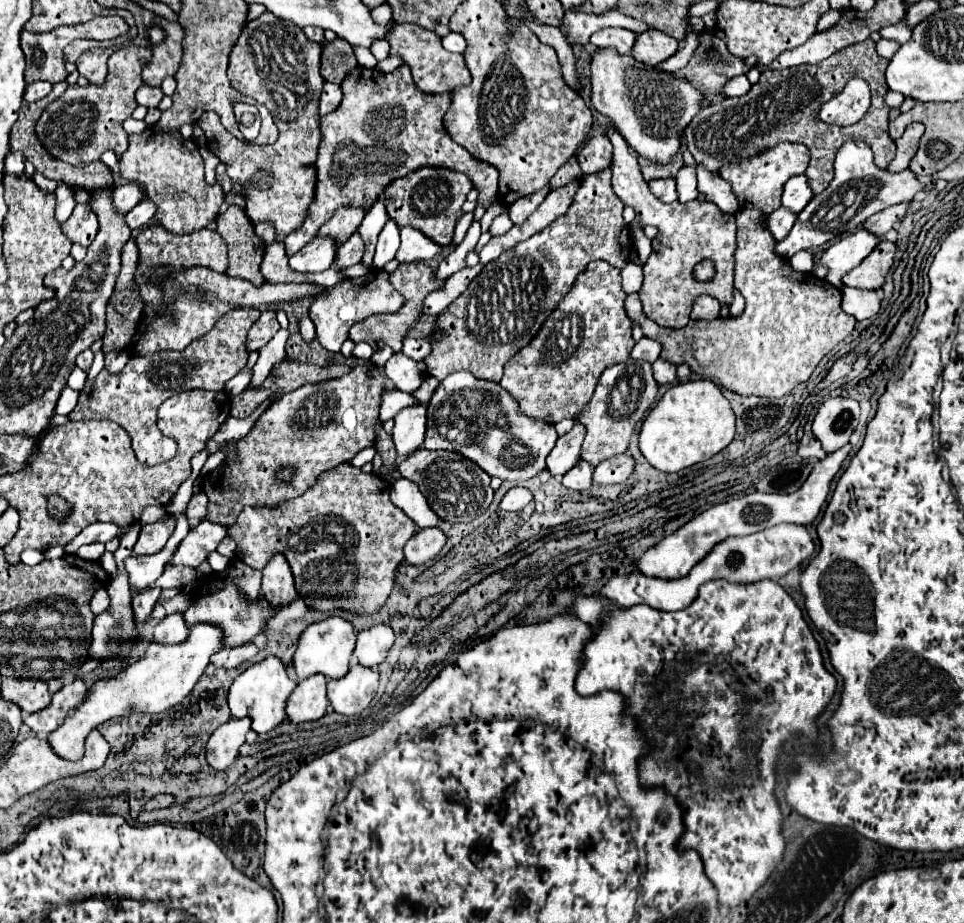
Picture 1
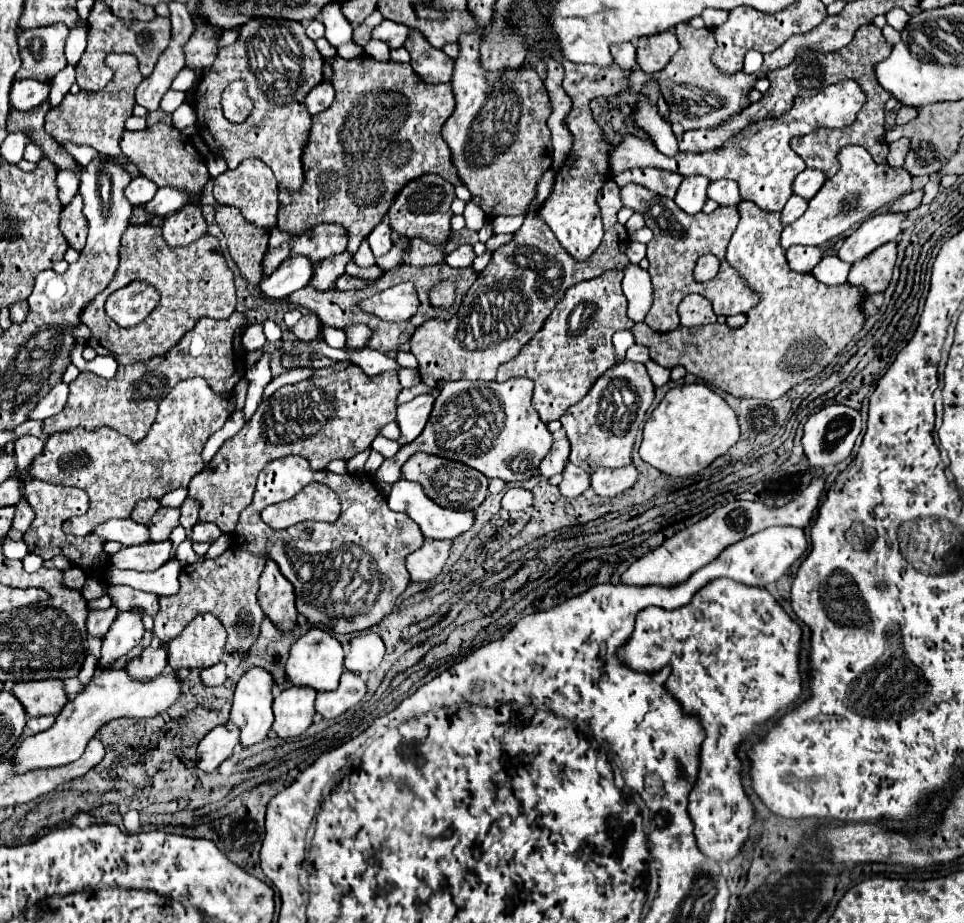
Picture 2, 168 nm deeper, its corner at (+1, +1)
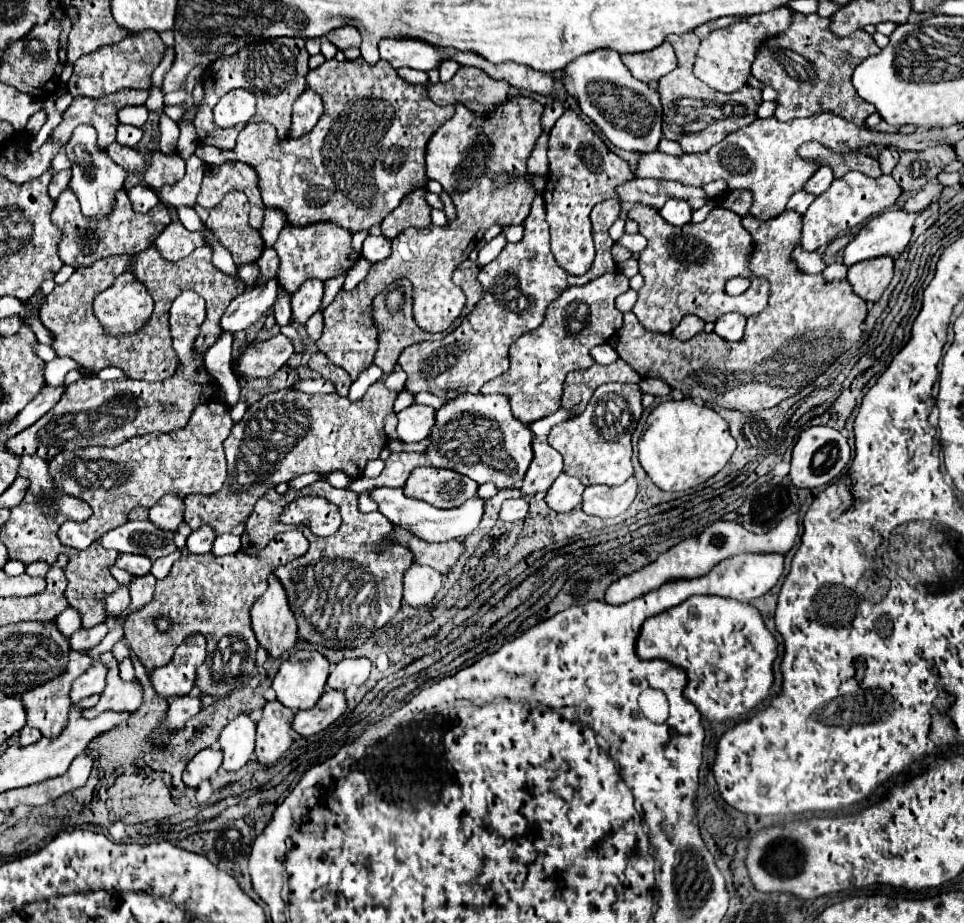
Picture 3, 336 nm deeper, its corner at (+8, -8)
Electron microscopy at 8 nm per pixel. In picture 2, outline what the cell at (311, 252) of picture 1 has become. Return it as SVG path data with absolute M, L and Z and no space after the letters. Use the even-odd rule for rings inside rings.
M289 256L281 262L281 266L261 282L261 290L265 296L271 298L285 298L293 290L299 290L301 286L307 286L313 278L313 262L305 256Z

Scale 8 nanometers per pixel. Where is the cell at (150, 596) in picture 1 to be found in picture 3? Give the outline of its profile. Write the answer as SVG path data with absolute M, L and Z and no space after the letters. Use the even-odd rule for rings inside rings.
M96 659L94 667L90 667L90 671L86 675L78 677L72 683L72 689L70 689L72 705L80 703L84 697L90 697L94 693L102 693L104 685L106 685L106 667L100 659Z

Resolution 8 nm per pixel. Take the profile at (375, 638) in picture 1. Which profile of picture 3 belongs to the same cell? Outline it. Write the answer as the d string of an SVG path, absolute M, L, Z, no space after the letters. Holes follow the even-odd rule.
M344 659L340 661L338 665L334 665L326 685L330 689L336 689L336 691L346 691L350 685L364 685L368 675L370 675L370 661L368 659Z

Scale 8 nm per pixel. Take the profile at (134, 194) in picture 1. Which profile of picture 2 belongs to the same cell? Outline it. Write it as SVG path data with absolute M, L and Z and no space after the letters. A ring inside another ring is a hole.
M139 176L139 178L131 180L131 184L125 188L125 198L133 206L143 206L145 202L149 202L153 198L155 192L157 192L157 186L151 180Z

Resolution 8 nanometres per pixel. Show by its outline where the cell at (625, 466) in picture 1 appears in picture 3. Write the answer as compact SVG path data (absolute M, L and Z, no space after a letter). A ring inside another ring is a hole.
M630 477L626 483L618 487L606 485L590 485L582 495L582 511L596 517L616 517L624 513L636 497L636 479Z

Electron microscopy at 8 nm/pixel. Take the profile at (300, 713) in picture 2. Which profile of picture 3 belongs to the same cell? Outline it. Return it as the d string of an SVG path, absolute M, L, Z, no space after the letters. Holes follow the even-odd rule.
M278 701L266 703L260 723L256 725L256 749L254 761L260 765L274 765L286 749L292 745L292 723L294 711Z

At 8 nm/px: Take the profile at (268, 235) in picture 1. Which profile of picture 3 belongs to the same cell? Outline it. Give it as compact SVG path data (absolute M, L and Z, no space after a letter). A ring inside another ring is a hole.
M228 161L222 165L208 165L200 195L198 195L198 203L206 209L216 207L222 201L222 197L234 189L246 193L250 207L252 207L250 225L254 229L260 229L262 215L264 215L264 203L260 199L256 171L250 165L244 165L238 161Z

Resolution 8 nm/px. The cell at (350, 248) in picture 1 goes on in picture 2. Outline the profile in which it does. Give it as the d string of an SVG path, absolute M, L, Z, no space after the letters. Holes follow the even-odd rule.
M347 250L341 252L341 254L335 254L335 256L329 256L329 258L321 260L321 262L315 266L311 284L313 284L317 290L327 290L327 288L331 288L331 282L345 272L345 266L347 266L351 260L353 260L353 254L347 252Z

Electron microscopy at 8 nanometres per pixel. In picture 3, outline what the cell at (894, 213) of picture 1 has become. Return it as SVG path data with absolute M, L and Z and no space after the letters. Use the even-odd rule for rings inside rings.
M930 181L930 183L926 183L926 187L924 187L924 189L916 191L916 193L914 193L914 197L910 197L902 209L920 213L922 209L926 209L926 207L932 203L932 199L934 199L942 189L944 189L944 187L942 187L938 181Z

